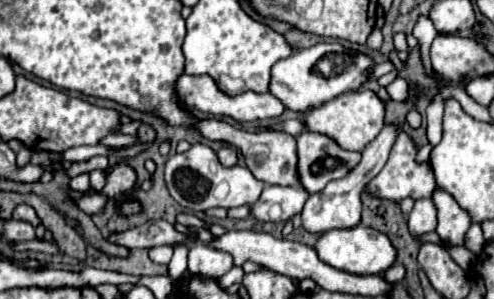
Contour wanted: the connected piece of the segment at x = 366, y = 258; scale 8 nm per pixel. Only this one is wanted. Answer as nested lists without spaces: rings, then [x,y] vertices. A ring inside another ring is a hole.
[[[357,225],[353,229],[333,229],[319,237],[315,243],[315,251],[319,259],[335,269],[357,273],[357,275],[377,275],[387,271],[397,259],[397,247],[389,241],[389,237],[377,229]]]

